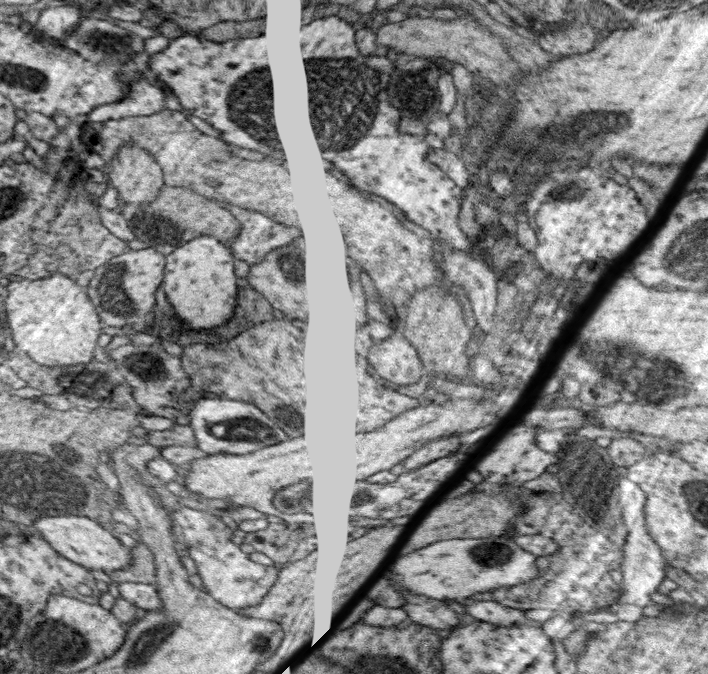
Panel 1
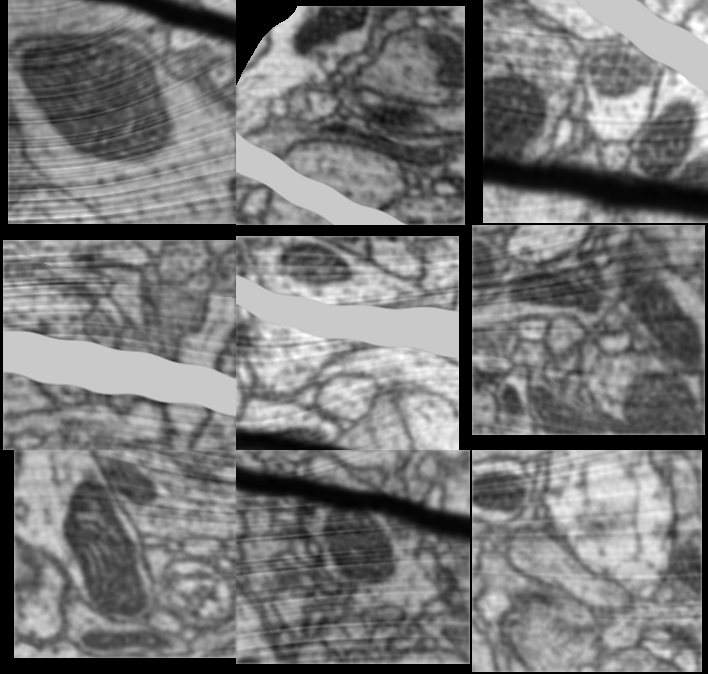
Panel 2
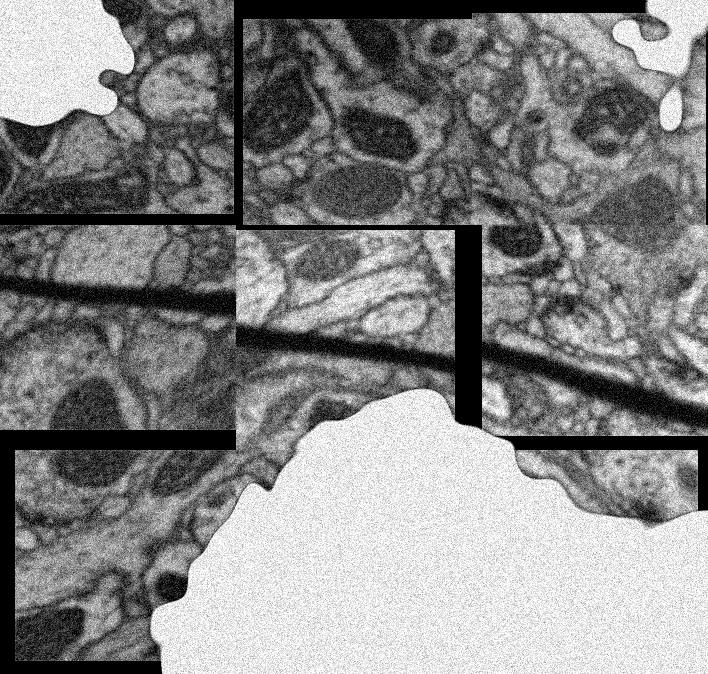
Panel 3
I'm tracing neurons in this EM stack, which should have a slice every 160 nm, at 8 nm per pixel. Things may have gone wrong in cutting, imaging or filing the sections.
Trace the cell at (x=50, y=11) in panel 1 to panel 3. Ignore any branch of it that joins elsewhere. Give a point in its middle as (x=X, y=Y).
(x=179, y=581)

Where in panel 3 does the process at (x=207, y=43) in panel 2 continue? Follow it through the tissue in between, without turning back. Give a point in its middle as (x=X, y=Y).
(x=490, y=396)

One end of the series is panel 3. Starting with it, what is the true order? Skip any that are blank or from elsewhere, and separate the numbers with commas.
3, 2, 1

